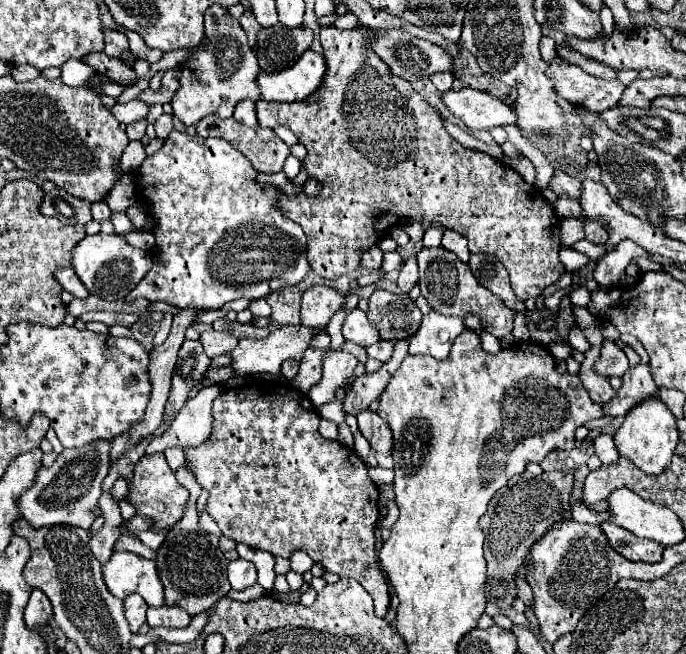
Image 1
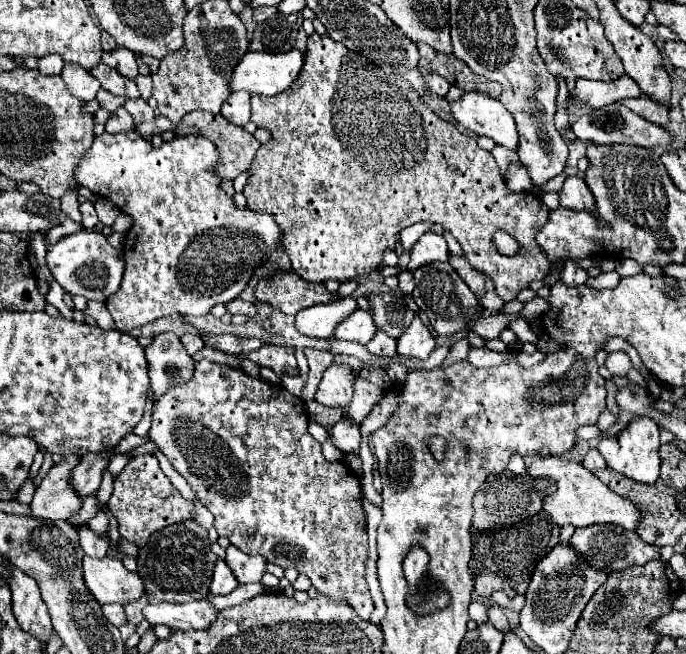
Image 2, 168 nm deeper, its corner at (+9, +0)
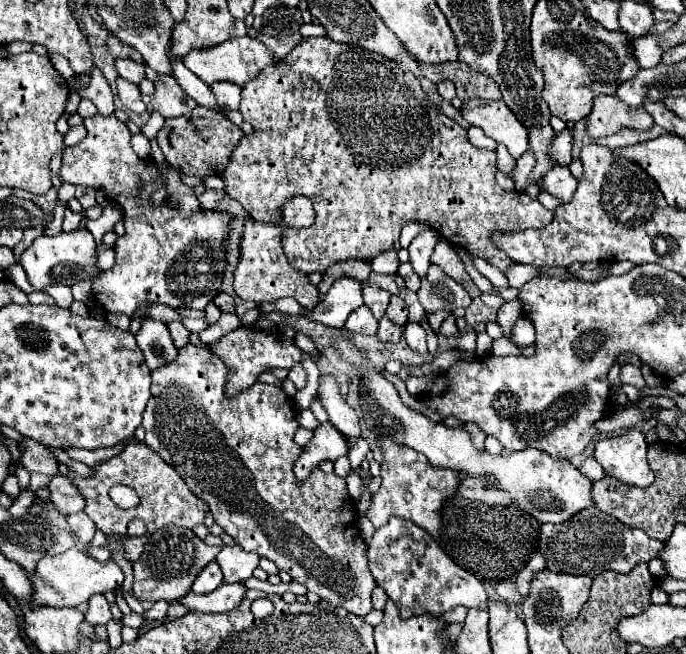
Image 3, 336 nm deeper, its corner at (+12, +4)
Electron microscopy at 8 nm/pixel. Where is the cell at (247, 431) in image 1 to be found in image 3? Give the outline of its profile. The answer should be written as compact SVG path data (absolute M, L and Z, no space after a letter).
M188 343L186 347L178 349L178 357L176 361L172 361L170 365L164 365L156 371L152 371L152 387L150 387L150 401L146 405L146 411L142 415L142 427L146 431L146 439L144 443L156 451L170 467L176 469L176 473L186 481L186 485L190 487L190 491L204 499L204 503L208 503L212 515L214 515L214 521L244 549L244 551L252 551L260 557L266 557L270 561L276 563L278 569L284 569L286 573L292 575L294 581L302 583L308 587L308 591L312 593L318 593L322 599L326 599L330 605L334 607L342 607L346 609L348 613L354 613L354 615L368 615L372 611L372 603L370 603L370 595L372 595L372 589L374 589L374 577L368 569L368 557L366 557L366 543L360 535L360 529L358 529L358 511L348 495L348 489L346 489L346 481L344 477L338 477L338 475L326 475L324 471L320 471L320 467L312 469L312 473L308 475L306 481L296 481L294 477L294 463L296 463L296 457L300 457L300 453L304 451L302 447L298 447L294 443L294 433L298 431L300 423L298 423L298 417L296 417L296 405L292 401L290 395L286 395L284 387L280 385L266 385L266 383L256 383L256 385L250 385L244 393L236 395L236 397L226 397L226 379L228 379L228 367L224 363L220 363L220 359L208 351L206 347L196 347L192 343Z

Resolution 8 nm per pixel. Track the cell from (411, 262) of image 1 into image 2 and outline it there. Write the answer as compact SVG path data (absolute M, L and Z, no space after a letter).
M403 271L403 273L399 275L399 289L401 289L401 293L405 293L405 295L409 295L409 293L415 289L415 279L413 279L413 273L411 273L411 271Z

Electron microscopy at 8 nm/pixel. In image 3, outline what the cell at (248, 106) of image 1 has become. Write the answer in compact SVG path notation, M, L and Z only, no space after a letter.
M216 83L216 85L212 85L212 93L214 93L216 103L222 109L228 109L228 111L238 111L238 107L240 107L240 91L242 89L238 85L232 85L232 83Z

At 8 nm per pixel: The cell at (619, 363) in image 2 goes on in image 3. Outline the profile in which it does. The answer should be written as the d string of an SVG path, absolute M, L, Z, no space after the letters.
M624 363L620 367L620 381L622 383L630 383L630 385L634 385L638 389L642 389L646 385L642 375L640 375L640 369L636 365L632 365L632 363Z

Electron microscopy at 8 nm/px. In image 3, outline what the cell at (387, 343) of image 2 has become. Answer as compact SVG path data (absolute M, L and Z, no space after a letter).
M386 317L380 321L380 327L378 327L378 333L376 337L380 341L390 341L390 343L398 343L402 339L402 329L396 327L394 323L390 323Z

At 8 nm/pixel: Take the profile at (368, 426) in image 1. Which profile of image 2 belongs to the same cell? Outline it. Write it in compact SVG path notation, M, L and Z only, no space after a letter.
M341 419L339 423L335 423L329 429L329 437L341 453L359 453L361 433L359 433L359 425L353 419L347 419L347 421Z

